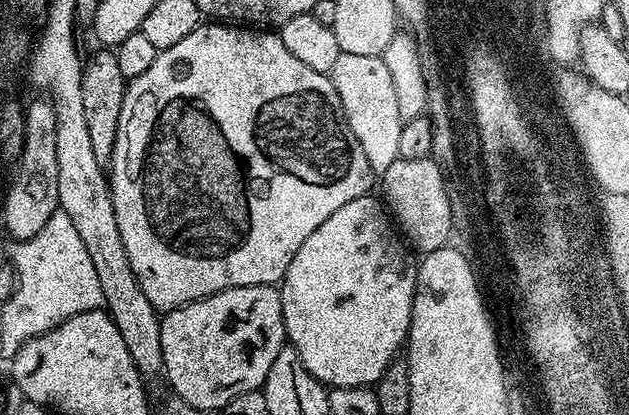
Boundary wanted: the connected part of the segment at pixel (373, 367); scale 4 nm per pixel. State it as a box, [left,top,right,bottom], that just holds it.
[279,195,418,387]

